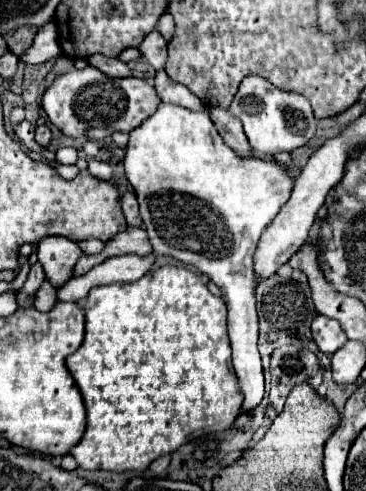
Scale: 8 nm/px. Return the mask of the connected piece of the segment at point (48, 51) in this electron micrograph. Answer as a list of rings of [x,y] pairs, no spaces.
[[[51,20],[47,26],[39,28],[35,42],[31,44],[31,50],[21,56],[23,64],[45,64],[51,58],[61,56],[59,40],[57,40],[57,22]]]

